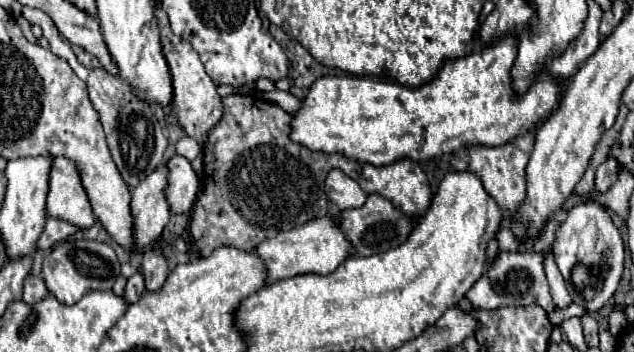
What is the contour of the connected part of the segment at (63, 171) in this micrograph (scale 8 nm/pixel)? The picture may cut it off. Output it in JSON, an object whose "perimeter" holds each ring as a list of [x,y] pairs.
{"perimeter":[[[66,157],[52,159],[46,211],[48,217],[64,219],[78,229],[92,227],[96,221],[88,195],[80,183],[78,169],[74,161]]]}

